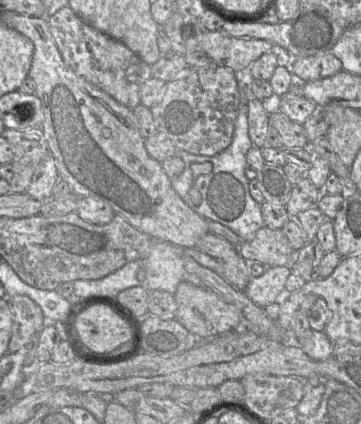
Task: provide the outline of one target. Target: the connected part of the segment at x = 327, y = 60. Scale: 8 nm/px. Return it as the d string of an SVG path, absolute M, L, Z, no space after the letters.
M332 53L294 58L292 62L292 75L302 82L323 80L342 70L341 61Z

